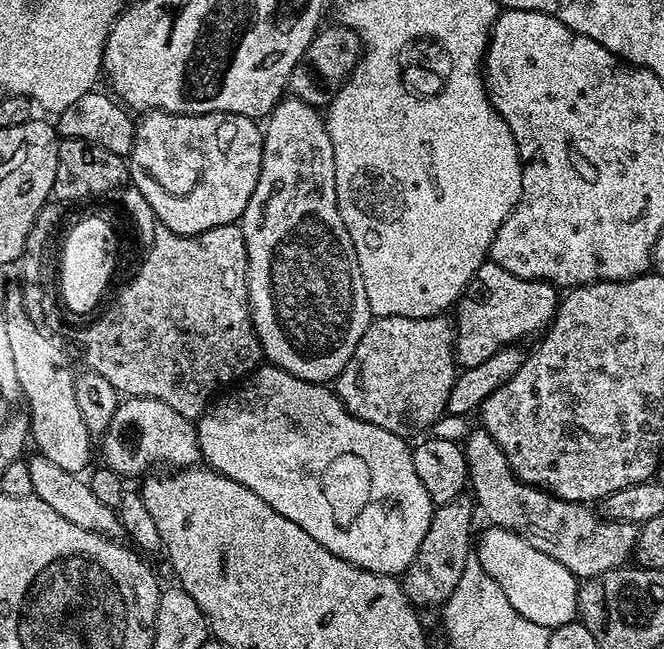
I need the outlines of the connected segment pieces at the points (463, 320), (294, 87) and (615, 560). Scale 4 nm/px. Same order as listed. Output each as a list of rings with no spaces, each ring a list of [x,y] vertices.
[[[486,262],[478,266],[474,281],[476,296],[468,294],[455,305],[456,362],[461,369],[473,368],[498,350],[519,345],[527,336],[543,333],[556,319],[558,289],[546,280],[527,280]]]
[[[324,26],[317,31],[310,46],[306,46],[306,54],[302,54],[300,64],[294,66],[292,76],[288,80],[287,91],[295,99],[306,102],[312,108],[327,109],[328,105],[334,102],[338,90],[342,90],[350,73],[360,63],[362,55],[360,35],[352,28],[335,27]]]
[[[476,426],[469,434],[468,444],[465,443],[463,449],[468,463],[471,495],[479,511],[480,508],[484,511],[489,525],[510,530],[518,534],[518,538],[526,538],[534,550],[550,554],[554,562],[562,562],[562,566],[566,566],[566,570],[578,578],[597,576],[629,563],[636,550],[637,525],[629,524],[627,520],[601,519],[588,509],[591,507],[587,503],[563,500],[542,488],[522,482],[514,474],[498,442],[494,442],[494,438],[490,438],[482,426]]]

